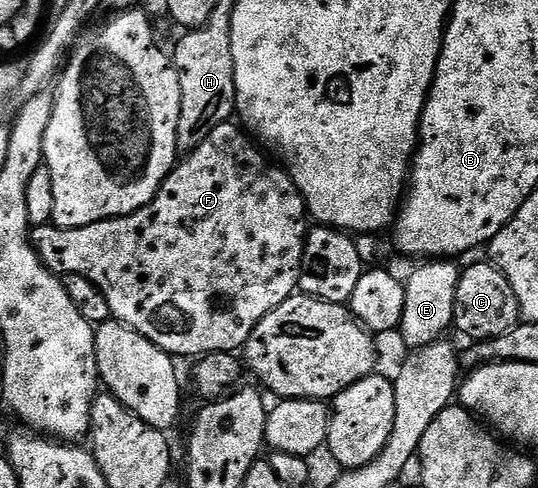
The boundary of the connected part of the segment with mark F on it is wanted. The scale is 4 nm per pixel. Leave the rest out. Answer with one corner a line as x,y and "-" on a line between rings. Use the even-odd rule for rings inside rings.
227,123
216,127
212,131
212,135
208,135
208,139
204,139
204,143
200,143
200,147
196,147
193,153
183,156
175,164
174,170
166,176
164,183
158,188
156,196
144,208
137,209
136,212
123,217
97,221
88,227
79,229
59,229
57,225
51,223
36,225
30,230
30,244
38,253
42,264
51,273
55,275
79,273
80,276
88,278
102,292
104,299
108,299
110,316
113,320
121,321
130,329
135,329
137,333
144,335
152,343
156,343
156,347
160,347
175,359
181,359
181,357
197,359
203,357
205,353
233,354
235,351
241,350
252,335
254,325
260,323
260,319
264,319
264,315
276,311
276,307
280,307
280,303
295,296
298,289
298,276
302,270
302,252
306,246
308,232
306,200
298,194
298,188
294,186
294,180
285,168
279,167
277,164
269,165
266,162
267,154
237,124
235,125

